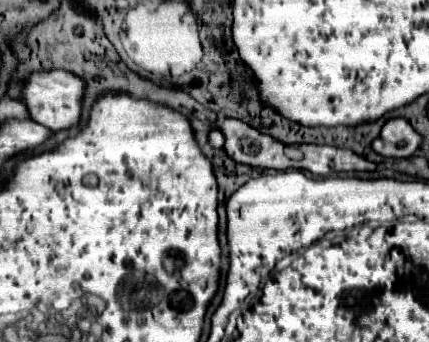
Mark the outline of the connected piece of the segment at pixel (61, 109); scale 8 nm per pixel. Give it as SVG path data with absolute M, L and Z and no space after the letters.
M51 70L51 72L33 72L23 82L21 102L27 108L29 120L35 120L37 124L49 128L49 130L63 130L71 128L79 122L81 114L81 96L83 96L85 82L81 78L75 78L73 74L67 74L65 70Z

